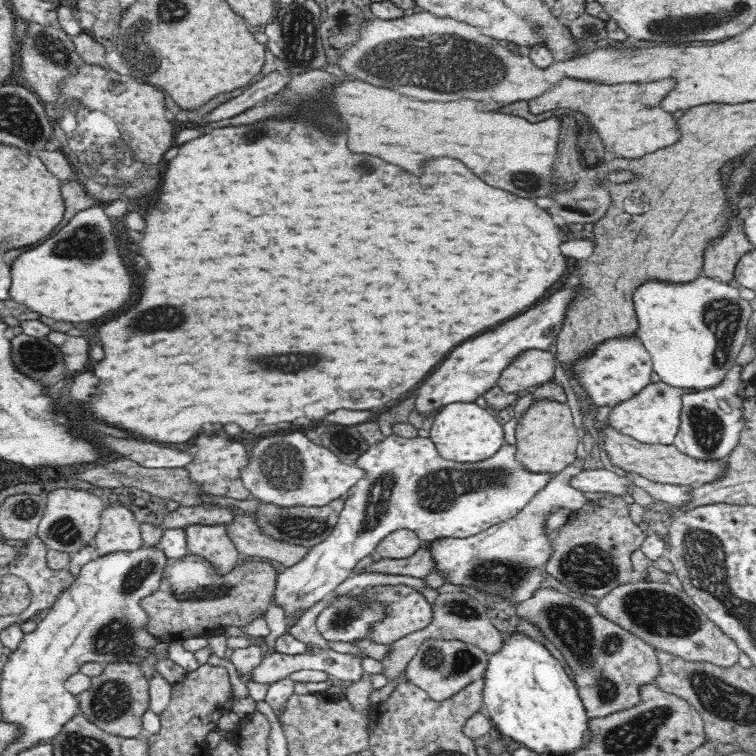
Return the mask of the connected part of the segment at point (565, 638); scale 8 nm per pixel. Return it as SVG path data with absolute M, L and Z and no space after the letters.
M554 588L538 589L532 598L518 604L516 616L526 618L530 624L538 626L540 632L562 652L568 667L572 669L573 681L576 683L589 718L602 718L636 706L641 699L641 688L644 685L655 684L655 678L662 672L656 648L610 621L609 618L602 617L598 606L582 598L571 598Z

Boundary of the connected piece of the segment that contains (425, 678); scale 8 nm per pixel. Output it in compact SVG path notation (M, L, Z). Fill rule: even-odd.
M426 640L405 670L408 681L426 691L432 700L440 702L484 676L488 664L488 654L473 644L458 640Z

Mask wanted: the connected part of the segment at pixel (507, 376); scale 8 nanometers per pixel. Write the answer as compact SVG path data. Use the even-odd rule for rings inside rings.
M538 349L527 350L512 365L508 365L505 372L501 374L498 387L507 393L526 393L528 392L528 388L535 386L536 389L547 384L548 380L554 376L554 370L556 370L556 362L554 362L554 356L552 356L550 351Z

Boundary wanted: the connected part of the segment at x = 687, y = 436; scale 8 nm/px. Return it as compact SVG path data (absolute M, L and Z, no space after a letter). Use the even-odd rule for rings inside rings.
M737 362L728 370L722 379L722 384L716 388L683 394L681 423L673 444L684 455L696 461L724 462L737 445L743 429L743 403L736 393L738 386L742 383L740 379L742 368L743 365Z

